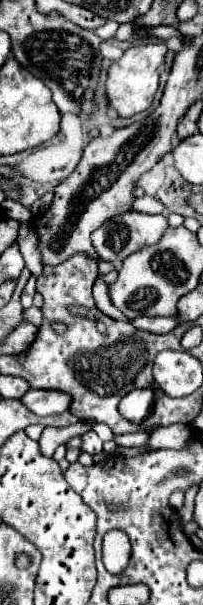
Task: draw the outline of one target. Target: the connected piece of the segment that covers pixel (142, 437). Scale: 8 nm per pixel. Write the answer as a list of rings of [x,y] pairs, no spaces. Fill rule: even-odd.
[[[135,432],[135,434],[121,434],[115,436],[115,442],[119,446],[143,446],[149,442],[149,432]]]

